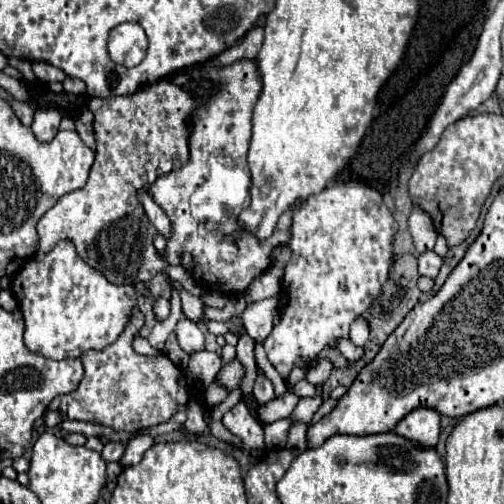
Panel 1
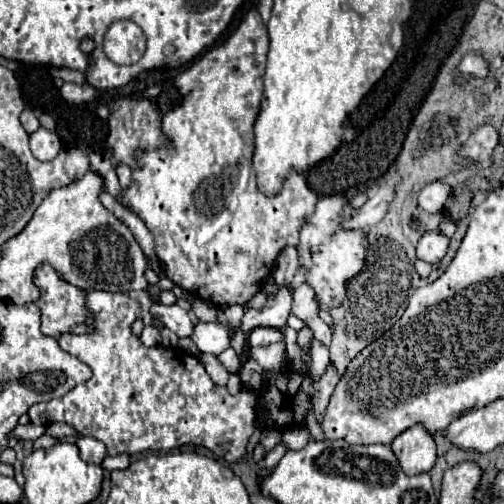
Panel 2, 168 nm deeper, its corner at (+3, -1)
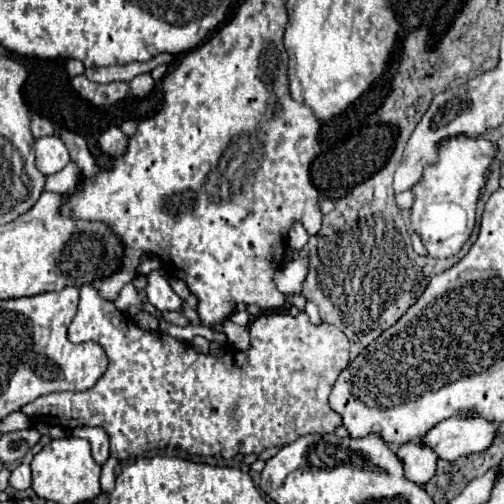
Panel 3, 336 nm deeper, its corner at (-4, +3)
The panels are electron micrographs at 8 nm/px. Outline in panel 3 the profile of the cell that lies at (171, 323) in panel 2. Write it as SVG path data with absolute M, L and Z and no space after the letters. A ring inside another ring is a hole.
M158 268L150 274L146 274L148 278L148 284L146 284L146 294L148 294L148 302L156 308L156 310L176 310L180 312L180 306L182 306L182 300L180 296L170 288L168 284L168 276L166 276L166 270L164 268Z

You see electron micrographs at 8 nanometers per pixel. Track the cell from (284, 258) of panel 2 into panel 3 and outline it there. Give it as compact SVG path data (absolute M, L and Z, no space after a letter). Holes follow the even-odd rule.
M294 222L292 224L292 228L290 228L290 234L288 234L288 246L294 250L294 252L298 252L304 244L308 242L308 232L306 232L306 228L302 226L302 222Z

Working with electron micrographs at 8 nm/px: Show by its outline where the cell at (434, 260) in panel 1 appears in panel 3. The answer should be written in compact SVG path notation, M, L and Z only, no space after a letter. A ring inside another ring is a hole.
M458 134L438 144L438 160L424 168L422 178L414 184L414 204L410 222L414 232L422 238L430 258L448 258L458 254L474 230L476 202L486 184L488 170L494 162L498 146L486 138L470 138Z

